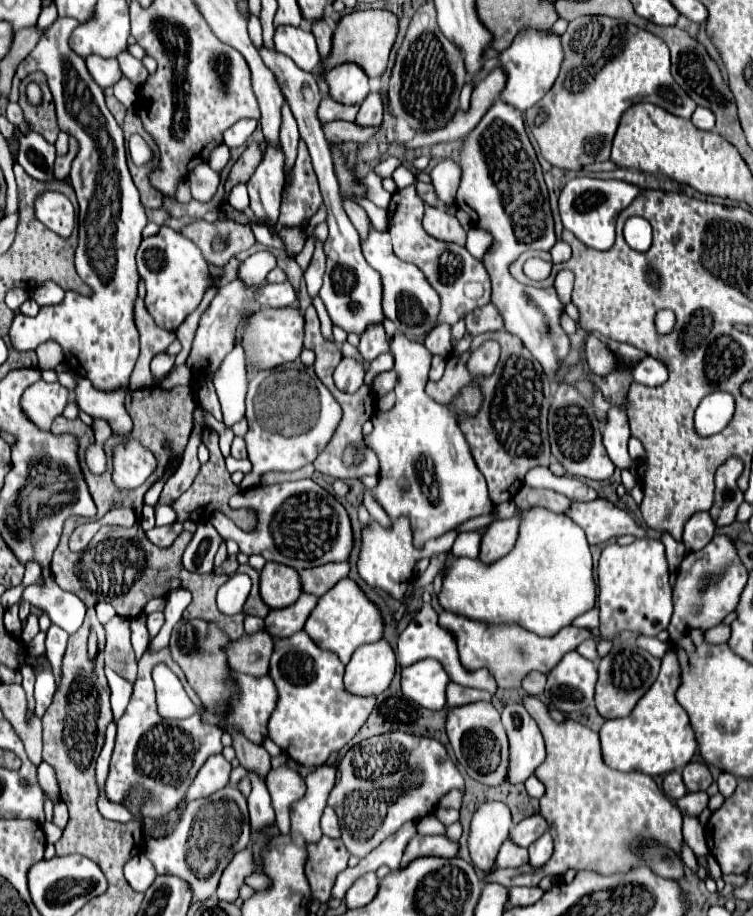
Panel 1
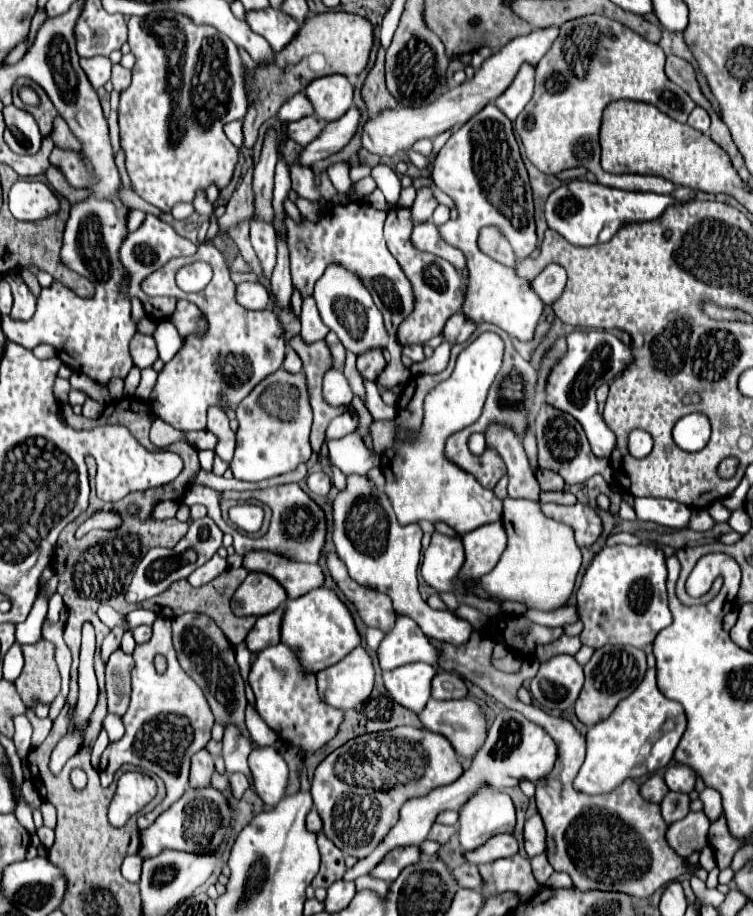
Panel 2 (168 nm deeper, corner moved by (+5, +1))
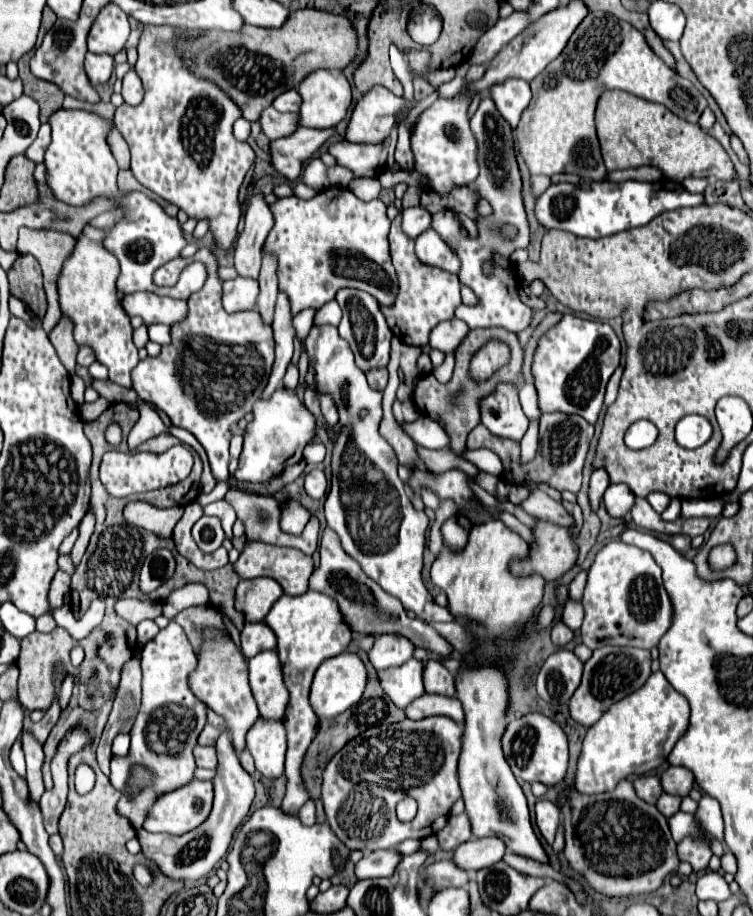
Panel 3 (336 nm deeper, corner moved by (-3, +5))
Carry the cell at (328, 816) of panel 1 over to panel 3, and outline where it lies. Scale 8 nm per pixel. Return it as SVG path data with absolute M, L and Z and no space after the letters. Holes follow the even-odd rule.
M308 800L308 802L300 808L298 816L300 816L300 820L302 820L304 826L312 826L312 824L316 824L316 808L314 808L314 802Z

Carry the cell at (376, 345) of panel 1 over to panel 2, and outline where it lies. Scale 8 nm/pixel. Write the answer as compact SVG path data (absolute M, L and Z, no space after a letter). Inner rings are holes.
M370 350L368 354L362 354L358 358L358 372L366 378L376 382L378 374L386 368L386 360L382 356L382 350Z

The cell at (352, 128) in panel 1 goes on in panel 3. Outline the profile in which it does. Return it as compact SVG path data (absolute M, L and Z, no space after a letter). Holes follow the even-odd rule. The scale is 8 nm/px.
M272 106L262 112L260 124L262 124L264 134L266 134L270 140L284 138L284 136L294 134L294 132L298 130L298 128L296 128L296 114L292 114L292 112L282 114L282 112L274 110Z

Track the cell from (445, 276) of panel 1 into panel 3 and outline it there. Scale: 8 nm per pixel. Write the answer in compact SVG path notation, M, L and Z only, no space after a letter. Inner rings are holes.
M400 216L392 220L390 228L390 254L400 278L400 294L392 308L382 308L390 330L404 342L414 346L426 346L430 332L444 320L454 318L454 310L462 304L458 274L448 274L438 266L424 266L414 254L414 240L408 238L400 226Z

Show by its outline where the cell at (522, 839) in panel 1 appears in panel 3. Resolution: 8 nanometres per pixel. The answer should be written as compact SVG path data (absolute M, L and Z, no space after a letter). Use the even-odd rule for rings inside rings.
M496 836L472 838L456 848L454 862L456 862L456 866L460 866L464 870L476 872L480 868L500 862L504 858L504 854L506 854L506 846L504 846L502 838L496 838Z

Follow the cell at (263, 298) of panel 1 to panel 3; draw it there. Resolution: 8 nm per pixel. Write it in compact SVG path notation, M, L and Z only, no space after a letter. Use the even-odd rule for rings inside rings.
M234 278L224 282L222 304L226 312L252 310L256 308L256 294L260 294L260 284L254 278Z

